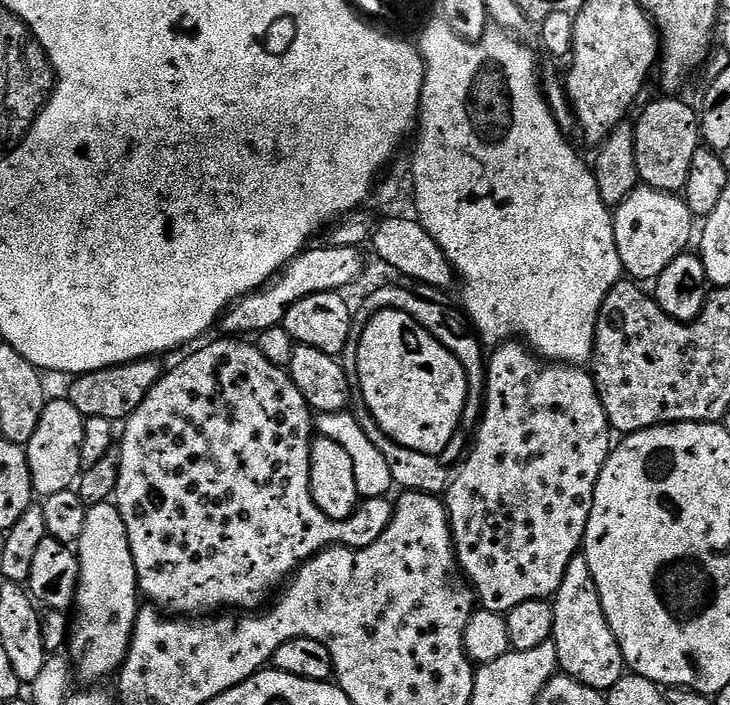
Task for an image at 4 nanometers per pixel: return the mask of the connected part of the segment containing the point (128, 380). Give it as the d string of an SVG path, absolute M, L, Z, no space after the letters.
M156 358L146 360L135 360L129 364L119 364L110 366L106 370L94 370L93 372L84 372L75 377L66 392L66 398L86 418L106 418L113 422L123 422L129 416L142 406L146 394L157 382L162 375L161 361Z

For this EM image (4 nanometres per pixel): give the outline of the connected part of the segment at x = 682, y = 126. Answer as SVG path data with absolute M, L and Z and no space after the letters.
M664 98L656 100L644 108L640 121L635 121L634 158L636 169L640 175L641 185L656 188L659 192L683 193L690 162L694 160L696 151L702 148L700 122L697 109L676 100L680 98Z

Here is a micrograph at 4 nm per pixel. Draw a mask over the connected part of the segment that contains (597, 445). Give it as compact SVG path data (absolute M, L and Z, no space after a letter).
M505 342L493 352L496 353L493 356L491 353L486 360L488 386L484 393L484 415L475 429L476 441L473 442L464 465L449 479L442 503L448 509L448 525L452 528L452 548L456 551L456 563L463 579L470 585L479 607L485 612L506 614L514 610L514 606L522 606L522 602L555 597L568 563L581 551L592 495L602 474L602 466L614 447L614 432L609 425L608 415L604 413L600 395L596 393L596 384L583 367L545 362L520 342Z

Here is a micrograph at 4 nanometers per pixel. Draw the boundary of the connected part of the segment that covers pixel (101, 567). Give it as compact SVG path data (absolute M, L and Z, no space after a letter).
M115 503L91 505L85 511L82 534L78 541L80 570L74 589L76 617L68 636L66 655L75 675L88 682L100 682L103 676L117 671L124 662L133 622L138 611L136 567L128 545L126 526Z

